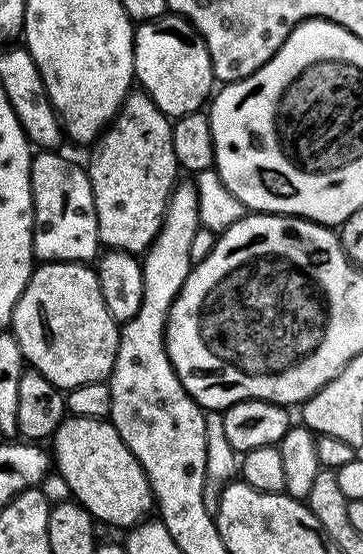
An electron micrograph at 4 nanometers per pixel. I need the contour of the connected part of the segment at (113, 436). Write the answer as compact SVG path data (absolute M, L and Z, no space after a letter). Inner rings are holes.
M66 416L51 438L51 457L61 472L72 500L84 507L98 522L118 525L128 531L154 512L155 498L139 459L127 447L119 431L108 420Z

